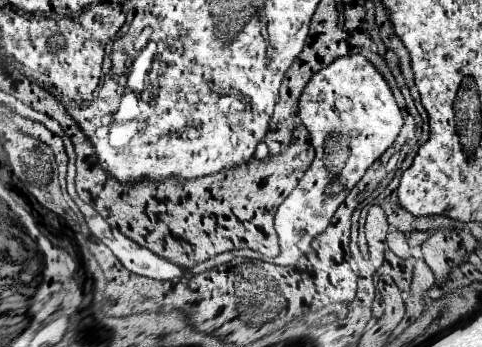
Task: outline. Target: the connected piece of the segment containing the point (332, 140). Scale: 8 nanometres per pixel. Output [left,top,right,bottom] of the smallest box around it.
[260,55,404,265]

